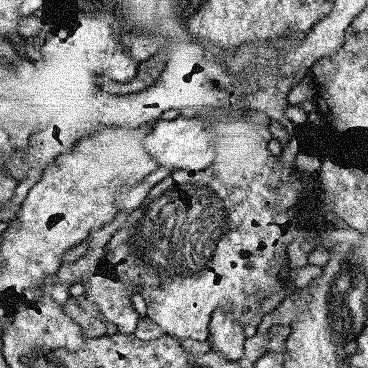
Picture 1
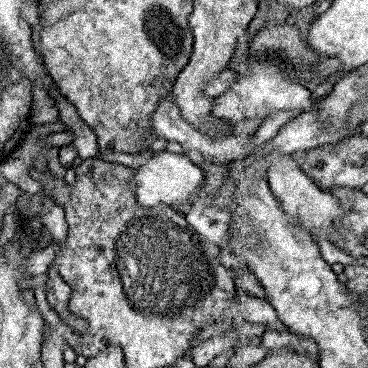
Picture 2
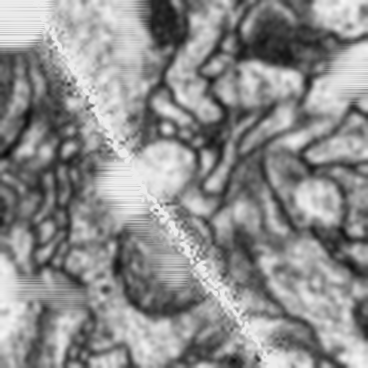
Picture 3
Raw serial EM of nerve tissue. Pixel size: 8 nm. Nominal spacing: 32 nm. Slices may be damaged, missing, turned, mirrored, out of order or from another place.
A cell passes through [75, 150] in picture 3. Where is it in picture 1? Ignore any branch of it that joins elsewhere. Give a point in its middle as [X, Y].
[278, 132]

